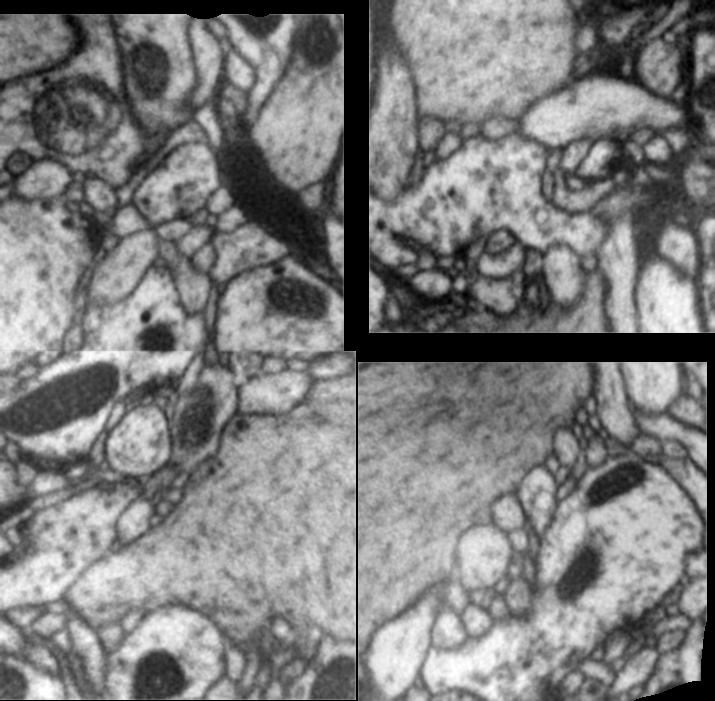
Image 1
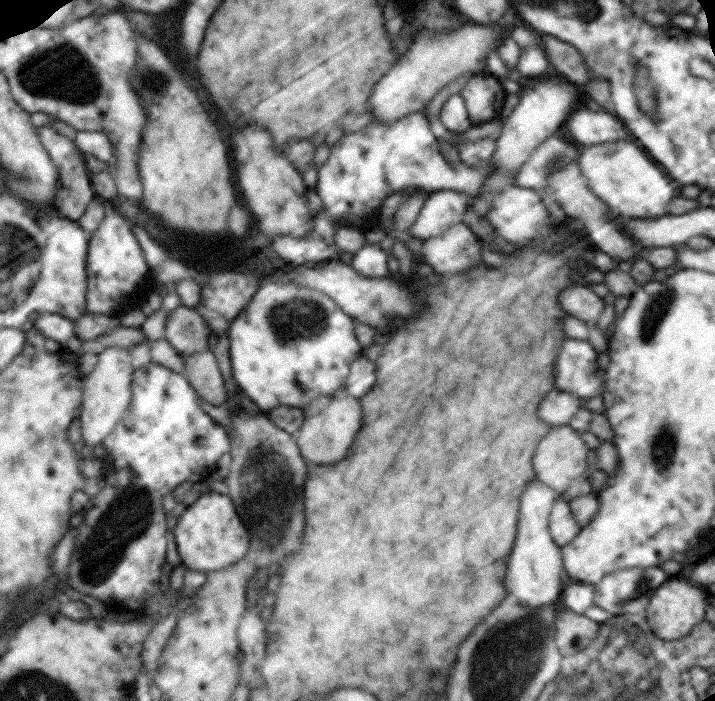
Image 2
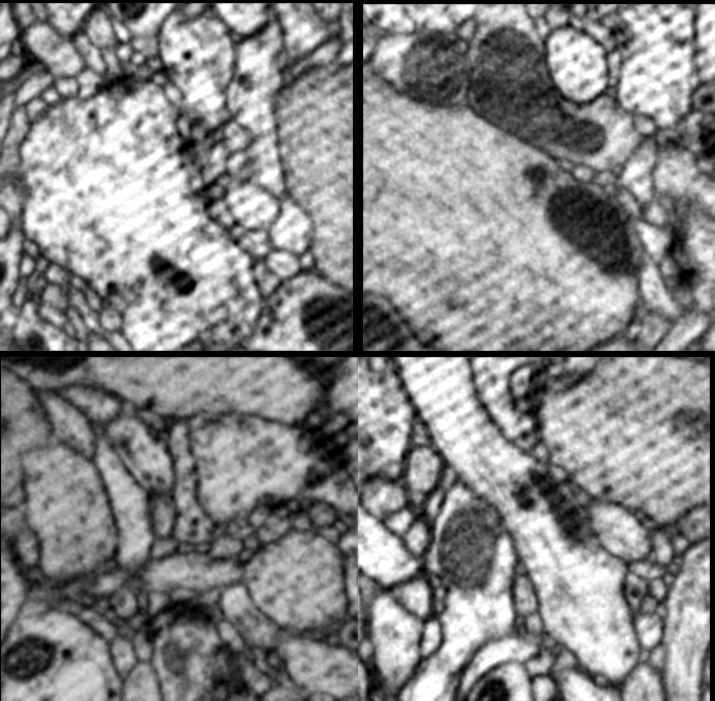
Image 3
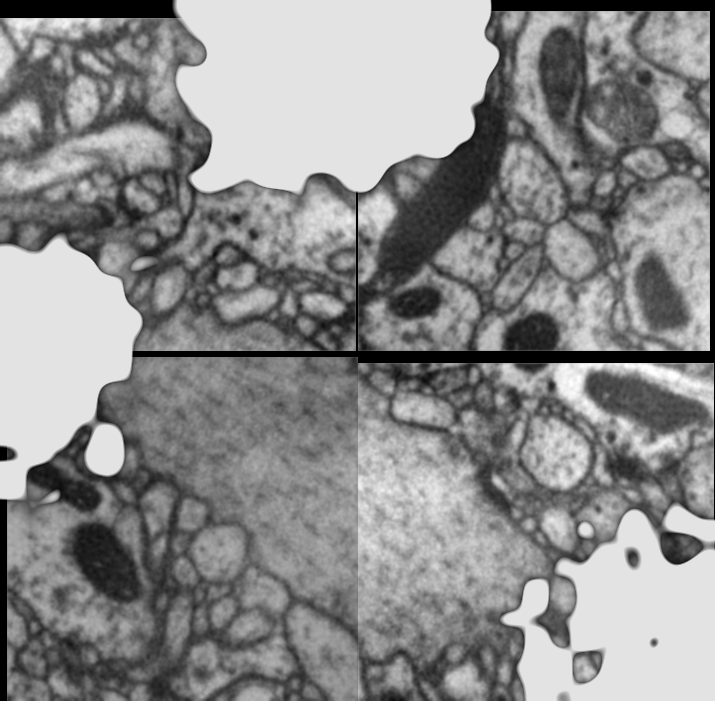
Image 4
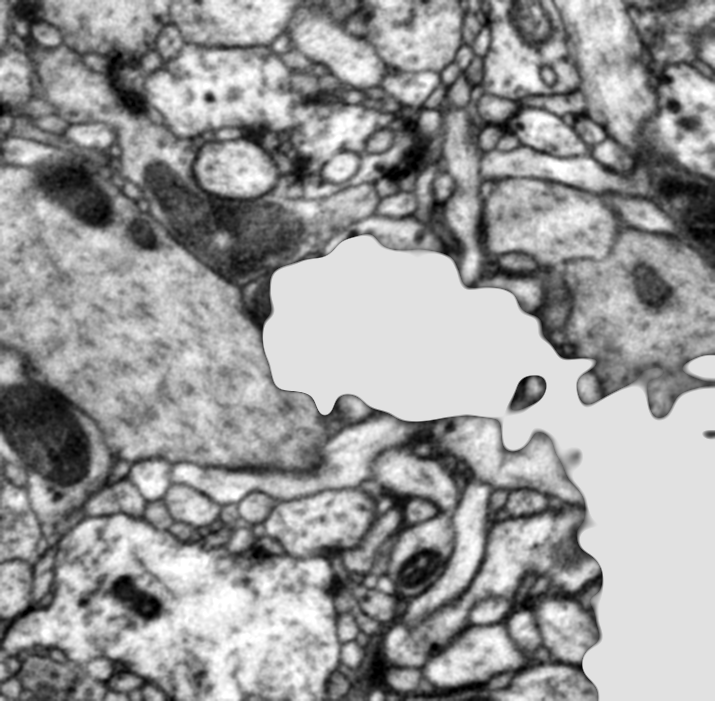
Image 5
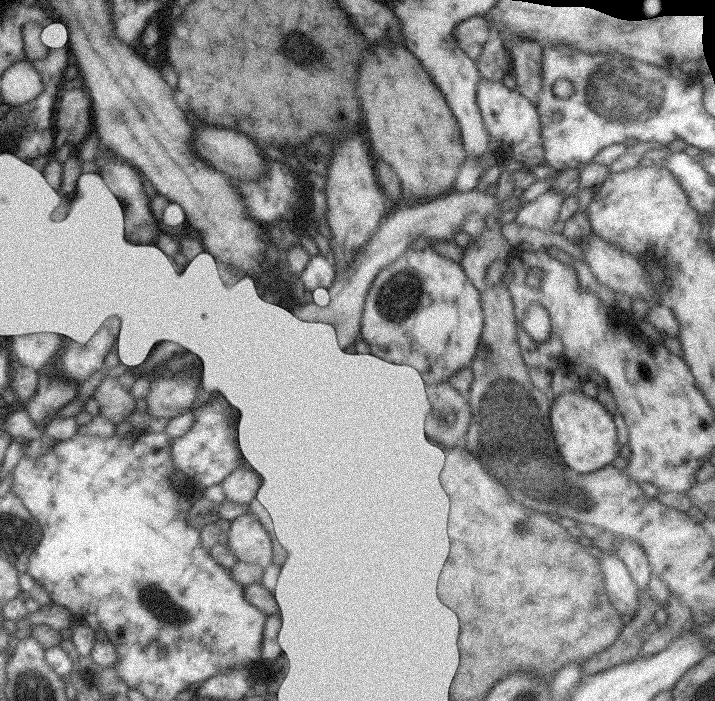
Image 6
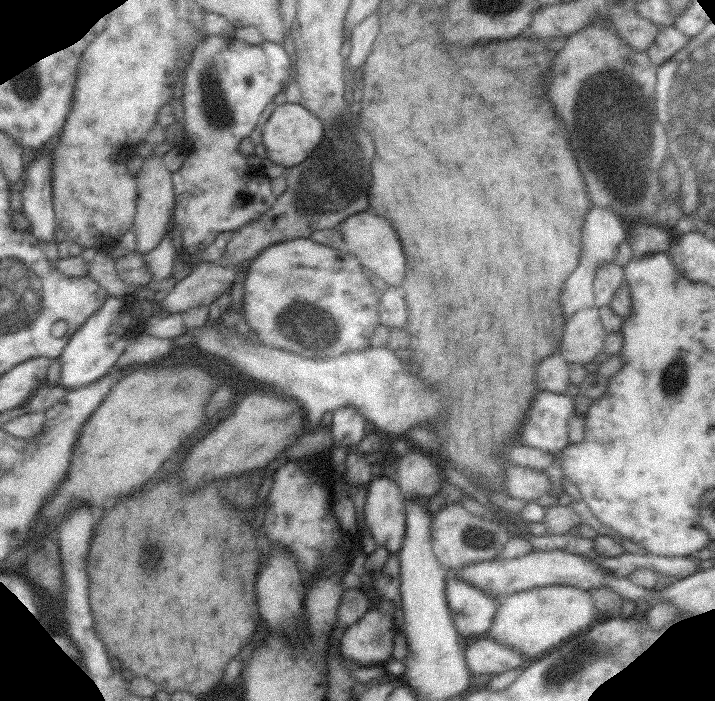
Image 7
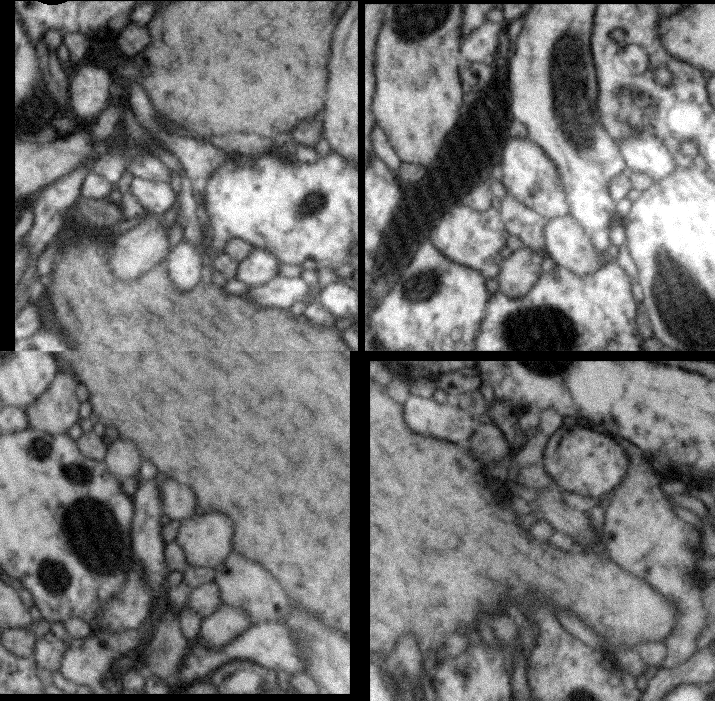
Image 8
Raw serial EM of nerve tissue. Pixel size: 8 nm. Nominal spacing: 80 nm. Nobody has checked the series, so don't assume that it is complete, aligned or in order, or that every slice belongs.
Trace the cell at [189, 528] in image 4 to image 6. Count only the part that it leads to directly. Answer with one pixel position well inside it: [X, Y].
[242, 486]

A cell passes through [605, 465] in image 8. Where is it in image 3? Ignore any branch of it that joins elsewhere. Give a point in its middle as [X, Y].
[578, 64]

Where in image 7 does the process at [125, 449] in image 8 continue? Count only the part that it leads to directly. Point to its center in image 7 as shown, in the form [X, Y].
[521, 482]

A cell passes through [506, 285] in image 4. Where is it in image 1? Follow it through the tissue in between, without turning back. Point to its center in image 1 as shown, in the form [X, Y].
[194, 290]

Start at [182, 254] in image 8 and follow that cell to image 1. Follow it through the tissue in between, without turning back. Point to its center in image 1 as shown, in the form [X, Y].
[563, 276]

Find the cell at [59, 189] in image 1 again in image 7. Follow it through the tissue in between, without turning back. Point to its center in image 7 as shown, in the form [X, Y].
[37, 205]

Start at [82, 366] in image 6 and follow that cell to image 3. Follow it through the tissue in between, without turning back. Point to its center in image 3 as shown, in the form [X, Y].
[510, 649]

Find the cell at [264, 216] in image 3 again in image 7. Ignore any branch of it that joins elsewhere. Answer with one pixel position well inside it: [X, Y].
[584, 333]

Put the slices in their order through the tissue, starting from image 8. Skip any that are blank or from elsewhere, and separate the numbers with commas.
8, 4, 1, 2, 7, 6, 5, 3

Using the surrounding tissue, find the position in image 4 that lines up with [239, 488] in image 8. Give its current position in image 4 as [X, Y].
[244, 497]

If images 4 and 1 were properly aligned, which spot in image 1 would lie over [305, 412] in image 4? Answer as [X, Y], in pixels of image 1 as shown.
[420, 416]

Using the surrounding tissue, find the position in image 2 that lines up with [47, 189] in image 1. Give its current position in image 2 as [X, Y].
[10, 349]

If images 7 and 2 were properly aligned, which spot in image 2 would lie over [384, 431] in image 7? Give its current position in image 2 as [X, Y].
[410, 271]

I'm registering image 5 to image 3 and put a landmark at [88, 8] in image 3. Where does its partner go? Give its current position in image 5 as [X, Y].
[413, 615]

